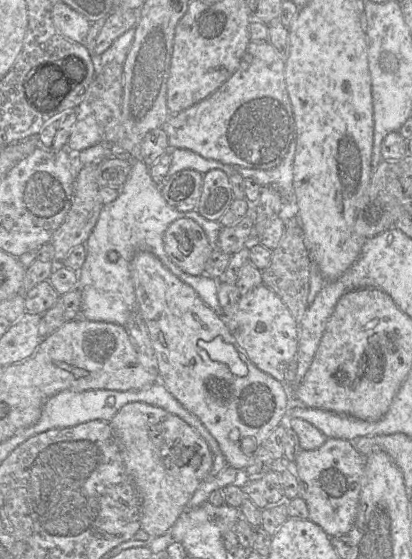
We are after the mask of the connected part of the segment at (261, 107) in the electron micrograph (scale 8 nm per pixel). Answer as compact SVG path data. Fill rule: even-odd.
M250 41L241 59L238 69L224 84L222 84L221 87L219 87L209 97L205 98L194 106L183 110L177 114L170 115L166 123L161 127L161 129L163 129L168 136L169 149L188 149L201 155L206 159L216 160L226 165L238 165L244 168L260 170L270 170L275 168L280 164L280 162L288 153L291 142L296 141L296 122L288 91L286 88L284 59L279 55L277 50L269 41Z

